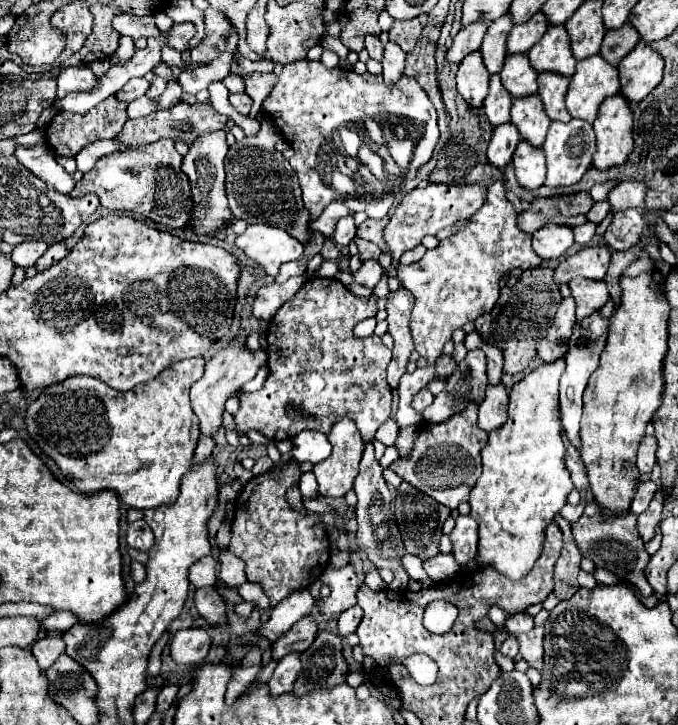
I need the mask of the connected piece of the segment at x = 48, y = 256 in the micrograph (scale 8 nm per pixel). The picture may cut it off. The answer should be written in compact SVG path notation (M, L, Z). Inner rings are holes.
M54 243L54 245L50 245L48 251L36 261L36 269L38 269L38 271L44 271L46 267L50 267L50 265L56 263L58 259L62 259L66 253L68 253L68 249L66 249L64 243Z

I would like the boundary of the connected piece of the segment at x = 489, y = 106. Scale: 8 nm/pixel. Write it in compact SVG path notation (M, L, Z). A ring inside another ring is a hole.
M492 75L490 77L490 93L484 101L484 113L490 121L492 127L498 127L502 123L510 121L510 107L512 107L512 95L504 91L500 77Z

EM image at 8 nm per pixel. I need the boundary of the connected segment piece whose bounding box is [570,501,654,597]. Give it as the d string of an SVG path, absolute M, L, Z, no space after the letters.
M590 501L586 505L582 517L576 523L570 523L570 529L574 533L578 551L584 557L590 557L596 567L604 567L604 569L612 571L614 575L634 583L644 597L654 595L652 587L648 585L646 575L644 575L644 569L648 565L650 555L644 551L644 541L640 539L640 535L636 531L636 515L624 513L624 515L618 515L618 517L598 521L598 505L594 501Z

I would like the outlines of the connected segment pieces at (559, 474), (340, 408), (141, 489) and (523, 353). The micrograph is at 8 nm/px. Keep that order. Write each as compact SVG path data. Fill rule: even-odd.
M560 357L512 385L508 421L488 435L488 445L482 451L482 475L468 501L472 507L470 517L478 523L480 533L480 567L492 565L514 581L520 581L540 557L544 529L566 505L566 497L574 489L564 463L566 447L558 411L558 381L564 367L566 361Z
M308 279L270 321L266 335L270 375L260 391L240 397L240 409L234 415L236 431L256 429L272 441L284 441L303 429L316 429L328 435L338 419L348 417L356 423L362 441L372 443L376 429L392 411L392 389L384 375L392 351L376 335L358 339L354 325L378 313L376 301L374 293L368 299L356 297L336 279ZM288 405L303 413L300 421L288 415ZM308 415L312 417L307 420Z
M198 357L198 359L188 359L184 363L176 363L168 369L164 369L156 379L152 379L152 383L142 383L140 387L134 387L132 391L126 391L126 393L120 393L112 387L108 387L104 381L100 379L94 379L94 377L72 377L72 379L66 379L64 383L56 383L48 389L42 391L42 395L30 403L28 407L28 413L26 413L26 425L28 425L28 433L32 433L32 437L36 439L36 443L40 445L42 451L46 451L48 457L52 457L56 461L56 465L60 467L62 475L70 477L70 481L74 483L74 487L80 491L80 493L86 493L86 495L92 495L96 491L102 491L102 489L112 489L116 491L116 495L128 505L128 507L134 507L134 509L152 509L152 507L158 507L160 503L174 503L176 501L176 495L178 495L178 487L180 487L180 479L182 475L190 469L190 461L192 461L192 455L194 455L194 449L196 449L196 443L198 443L198 437L200 437L199 420L192 411L192 405L190 405L190 387L192 383L196 383L200 377L204 375L204 359Z
M538 267L536 271L544 271L544 283L538 283L534 271L524 271L524 275L514 287L502 287L494 309L474 321L476 333L482 337L482 341L498 347L504 353L504 373L510 375L520 373L530 365L536 355L536 339L540 339L540 335L548 331L548 323L552 323L562 301L558 285L552 281L554 271L542 267Z

